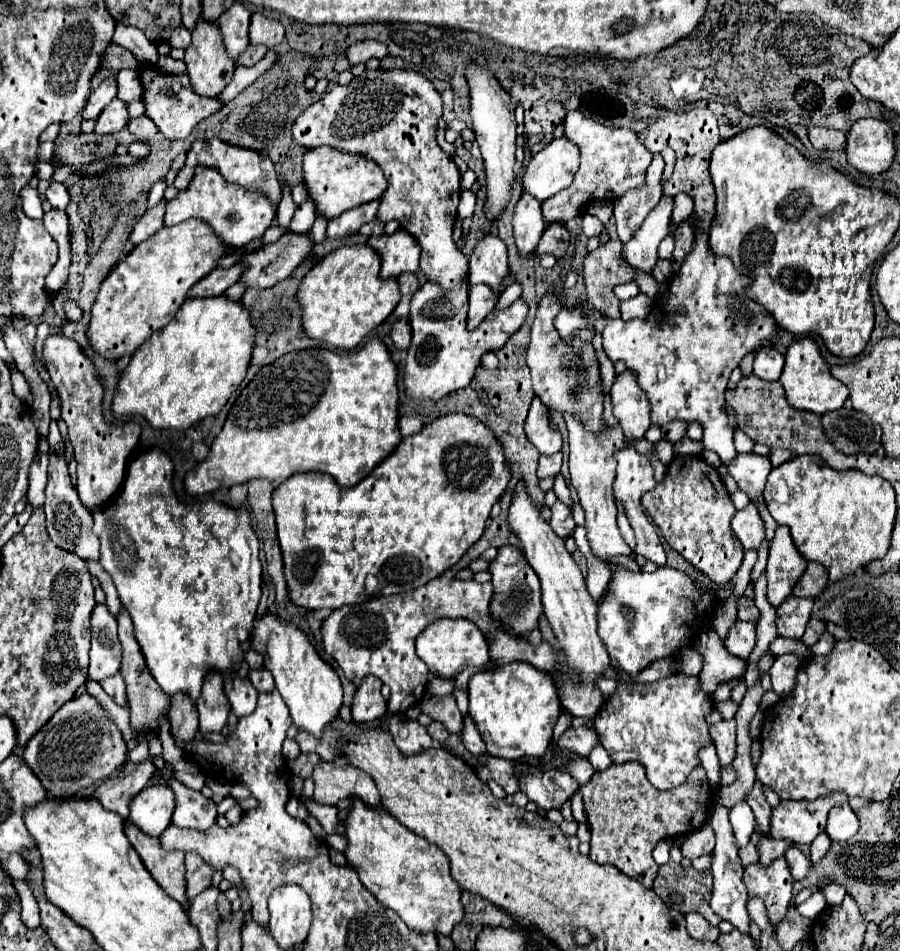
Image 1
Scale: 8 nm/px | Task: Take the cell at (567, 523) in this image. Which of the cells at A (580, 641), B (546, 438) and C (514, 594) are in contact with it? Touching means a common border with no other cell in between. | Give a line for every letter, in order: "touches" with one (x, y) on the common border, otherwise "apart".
A: touches (554, 531)
B: apart
C: apart

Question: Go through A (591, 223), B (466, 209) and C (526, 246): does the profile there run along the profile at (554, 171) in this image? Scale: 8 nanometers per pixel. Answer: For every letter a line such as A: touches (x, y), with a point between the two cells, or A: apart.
A: apart
B: apart
C: touches (533, 195)

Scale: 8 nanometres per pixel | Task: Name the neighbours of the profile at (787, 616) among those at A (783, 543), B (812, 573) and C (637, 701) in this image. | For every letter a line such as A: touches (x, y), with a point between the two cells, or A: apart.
A: touches (783, 600)
B: touches (802, 597)
C: apart

